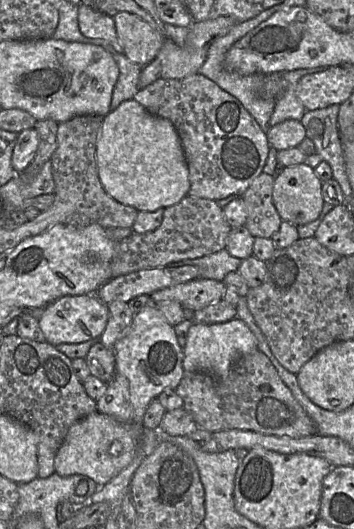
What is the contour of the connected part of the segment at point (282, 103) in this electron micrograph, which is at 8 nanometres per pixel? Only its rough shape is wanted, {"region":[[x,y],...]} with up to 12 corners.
{"region":[[324,69],[284,72],[285,88],[277,98],[270,127],[301,120],[306,109],[296,96],[298,81]]}

